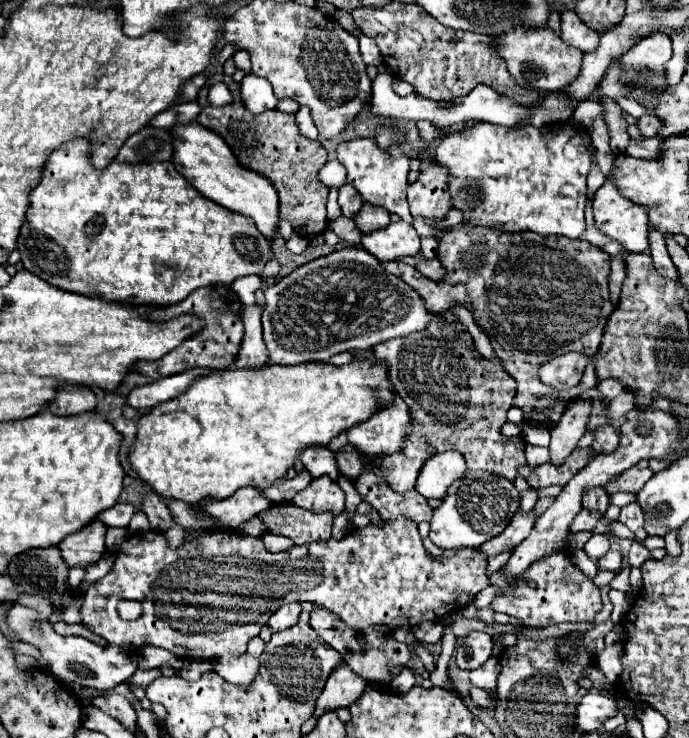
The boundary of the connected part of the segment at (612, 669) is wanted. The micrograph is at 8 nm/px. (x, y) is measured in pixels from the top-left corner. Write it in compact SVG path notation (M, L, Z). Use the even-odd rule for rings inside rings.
M618 643L608 645L608 647L604 649L604 653L600 653L600 655L596 657L596 663L598 663L600 671L602 671L602 673L606 675L606 679L610 679L612 683L620 677L620 669L622 669L620 657L622 657L622 645L618 645Z

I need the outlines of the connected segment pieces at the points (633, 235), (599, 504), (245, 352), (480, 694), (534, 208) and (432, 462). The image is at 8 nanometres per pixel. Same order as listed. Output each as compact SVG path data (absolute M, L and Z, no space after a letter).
M606 181L596 191L594 221L604 235L622 243L626 253L642 253L648 249L646 209L620 197L612 181Z
M602 487L588 489L588 491L582 495L582 507L586 507L586 509L596 509L596 511L600 511L600 513L606 513L608 493L606 493Z
M252 305L244 307L242 311L242 321L246 327L244 341L240 345L240 353L236 357L236 367L240 369L262 369L268 365L268 349L262 339L262 323L260 323L262 307Z
M470 687L468 689L468 693L470 693L470 699L476 703L476 705L488 705L488 701L498 701L496 697L492 697L490 693L486 693L486 691L480 691L478 687Z
M476 123L464 135L452 135L440 141L434 161L448 171L448 191L452 207L464 213L464 221L470 225L492 227L508 233L534 231L542 237L564 235L578 239L584 229L584 205L586 205L586 177L592 167L594 151L588 147L590 137L580 137L566 123L550 123L540 129L522 127L508 129L490 123Z
M456 451L438 453L422 465L414 489L424 497L442 499L448 485L452 485L452 481L458 481L460 477L464 477L464 471L466 471L466 465L464 465L464 459L460 457L460 453L456 453Z

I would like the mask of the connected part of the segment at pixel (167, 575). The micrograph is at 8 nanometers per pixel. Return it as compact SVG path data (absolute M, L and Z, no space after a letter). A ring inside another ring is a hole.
M398 517L394 521L384 521L382 527L378 525L368 525L364 529L352 529L348 535L344 535L342 539L328 539L328 541L318 541L318 543L308 543L308 545L294 545L292 549L288 551L282 551L282 553L270 553L266 551L264 543L260 537L246 537L238 531L232 531L232 529L216 529L212 533L186 533L184 535L184 543L180 549L168 549L168 541L164 537L164 533L156 533L156 531L148 531L148 533L142 533L142 535L130 535L120 551L118 551L118 557L116 557L116 563L112 567L112 571L102 577L100 581L92 583L88 589L86 589L86 595L84 595L84 603L82 603L82 609L80 609L80 615L82 615L82 625L86 625L92 633L100 635L102 639L106 639L108 643L112 645L118 645L118 647L126 647L126 649L140 649L144 645L154 645L154 647L162 647L166 651L172 651L174 655L178 657L188 657L188 659L212 659L214 655L242 655L246 653L246 645L252 637L256 637L260 633L260 627L268 621L270 613L274 613L280 605L284 603L314 603L318 607L324 607L328 611L332 611L340 621L344 621L348 627L352 629L364 629L366 625L386 625L388 629L398 629L398 627L414 627L414 625L420 625L424 621L432 621L432 619L440 619L444 617L446 613L452 613L452 611L458 611L462 609L464 605L468 603L456 603L460 601L462 597L466 597L468 601L472 601L476 597L476 593L480 593L486 585L488 585L488 577L486 577L486 555L476 551L476 549L458 549L458 551L444 551L440 559L436 557L428 557L424 545L422 545L422 537L418 531L412 531L412 521L406 519L406 517ZM122 599L134 599L134 601L140 601L144 611L142 615L136 619L136 621L122 621L118 617L118 611L116 611L116 603L122 601Z

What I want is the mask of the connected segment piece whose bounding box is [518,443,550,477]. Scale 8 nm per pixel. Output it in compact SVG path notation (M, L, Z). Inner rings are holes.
M528 443L524 453L526 453L526 465L518 469L518 475L522 475L522 477L528 477L534 467L538 467L540 463L546 463L550 459L548 447L536 447L536 445Z

